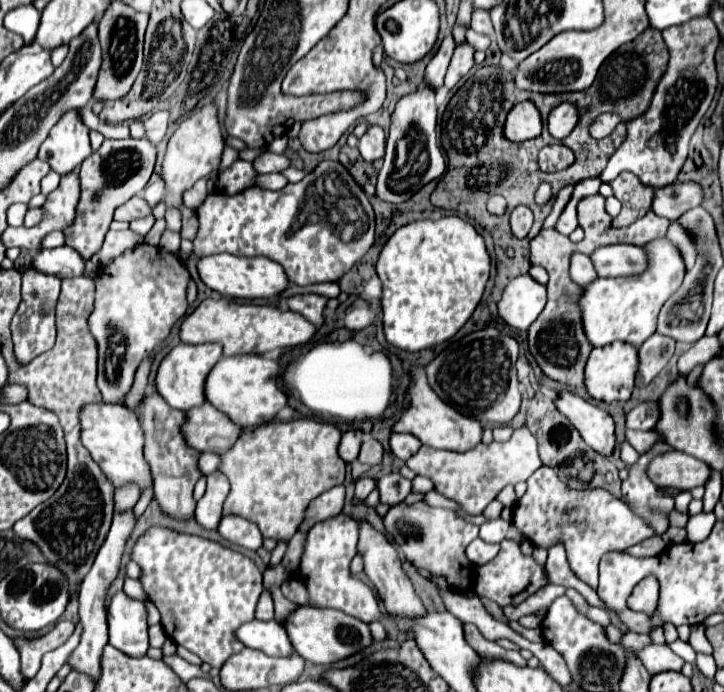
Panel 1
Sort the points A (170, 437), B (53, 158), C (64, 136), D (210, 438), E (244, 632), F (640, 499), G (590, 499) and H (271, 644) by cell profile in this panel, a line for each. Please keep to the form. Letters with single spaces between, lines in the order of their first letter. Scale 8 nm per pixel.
A
B C
D
E H
F
G

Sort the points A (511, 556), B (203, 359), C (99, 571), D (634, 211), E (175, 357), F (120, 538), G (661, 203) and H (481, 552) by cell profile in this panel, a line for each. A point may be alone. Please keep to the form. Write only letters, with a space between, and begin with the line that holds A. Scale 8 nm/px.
A
B E
C F
D
G
H

